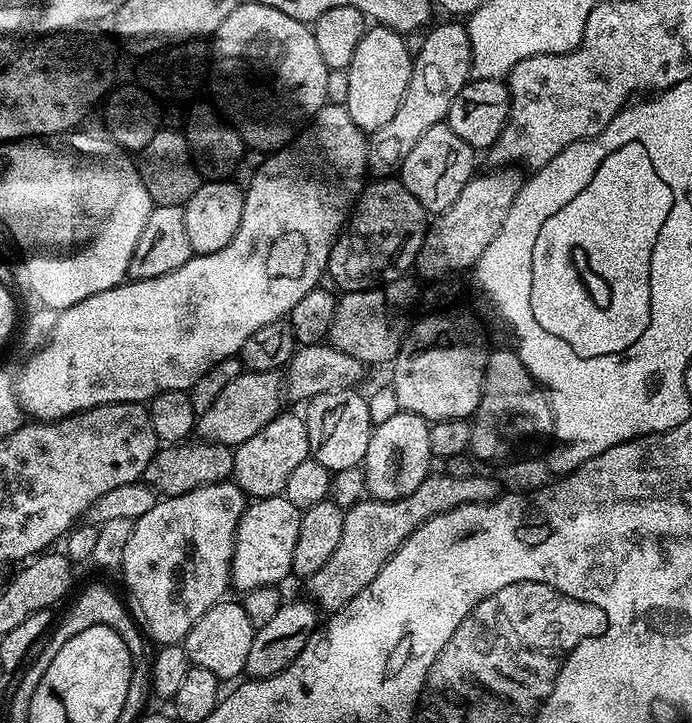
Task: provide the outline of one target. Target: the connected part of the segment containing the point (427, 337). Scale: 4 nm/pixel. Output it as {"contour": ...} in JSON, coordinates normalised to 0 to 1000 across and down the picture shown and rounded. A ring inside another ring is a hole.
{"contour":[[[659,429],[646,434],[618,434],[611,440],[614,443],[594,450],[564,505],[564,533],[574,546],[577,563],[620,584],[682,578],[697,550],[708,488],[699,459],[685,438],[663,437]]]}

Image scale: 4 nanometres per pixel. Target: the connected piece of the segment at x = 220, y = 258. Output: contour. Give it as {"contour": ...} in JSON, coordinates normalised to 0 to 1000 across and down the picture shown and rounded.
{"contour":[[[470,144],[451,162],[449,177],[451,199],[462,209],[462,227],[468,231],[468,243],[462,238],[451,238],[451,227],[445,223],[445,194],[438,185],[429,187],[415,202],[395,209],[383,220],[380,230],[373,235],[373,241],[367,241],[364,250],[351,261],[353,284],[350,285],[350,307],[344,313],[344,324],[338,324],[338,329],[332,329],[332,335],[327,340],[321,340],[321,346],[296,354],[280,351],[269,362],[269,368],[257,368],[257,373],[246,373],[246,379],[234,379],[228,385],[211,385],[210,387],[185,387],[172,393],[169,398],[147,401],[147,407],[136,407],[130,412],[88,430],[84,451],[78,451],[78,462],[72,462],[66,479],[61,479],[52,487],[45,488],[39,494],[40,499],[36,501],[29,520],[26,515],[22,521],[23,549],[29,552],[30,566],[39,574],[42,570],[46,574],[42,577],[48,582],[88,581],[107,574],[108,570],[123,570],[149,559],[218,556],[224,548],[236,542],[272,542],[280,534],[280,528],[286,528],[286,523],[292,523],[292,517],[298,517],[298,512],[303,512],[303,506],[345,490],[355,467],[361,467],[361,462],[367,462],[367,456],[379,456],[379,451],[390,451],[390,445],[412,441],[416,433],[425,429],[425,423],[431,423],[431,418],[436,418],[439,408],[448,407],[448,401],[460,397],[467,389],[462,386],[470,386],[474,375],[474,358],[477,357],[480,337],[490,326],[493,315],[497,314],[500,300],[512,282],[510,267],[503,267],[509,260],[509,254],[503,249],[512,248],[513,243],[527,242],[532,195],[527,183],[517,174],[512,174],[512,163],[506,163],[501,148],[494,144]]]}

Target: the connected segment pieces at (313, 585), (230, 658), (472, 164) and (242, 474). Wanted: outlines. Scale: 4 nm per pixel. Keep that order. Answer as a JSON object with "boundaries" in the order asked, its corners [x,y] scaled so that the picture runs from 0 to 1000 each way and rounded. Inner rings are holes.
{"boundaries":[[[[621,656],[598,678],[598,683],[587,683],[587,689],[574,692],[539,692],[522,689],[503,701],[494,722],[494,750],[488,750],[488,761],[477,766],[475,775],[452,797],[444,798],[444,823],[458,842],[478,849],[497,841],[540,799],[546,799],[546,788],[558,783],[562,772],[621,716],[675,697],[710,697],[724,685],[725,671],[715,657],[695,658],[686,656],[676,661],[656,661],[643,656]]],[[[325,827],[303,838],[303,844],[298,844],[298,849],[292,849],[286,860],[280,860],[275,877],[269,877],[263,889],[273,914],[282,923],[303,927],[303,932],[309,932],[321,943],[335,939],[340,942],[354,934],[370,870],[361,860],[351,834],[345,828]]],[[[646,170],[629,172],[616,180],[616,185],[610,185],[610,191],[604,191],[598,207],[592,207],[587,224],[581,224],[575,248],[584,253],[587,263],[592,263],[592,268],[598,268],[598,274],[604,274],[614,293],[634,296],[647,289],[650,279],[668,268],[673,252],[682,249],[689,237],[688,216],[689,206],[668,196],[668,191],[662,191]]],[[[416,567],[406,568],[397,575],[367,606],[355,606],[338,621],[335,632],[334,663],[347,674],[354,687],[383,692],[392,686],[406,685],[419,663],[419,654],[425,651],[435,639],[447,635],[448,606],[445,604],[445,584],[438,574],[426,575]]]]}

